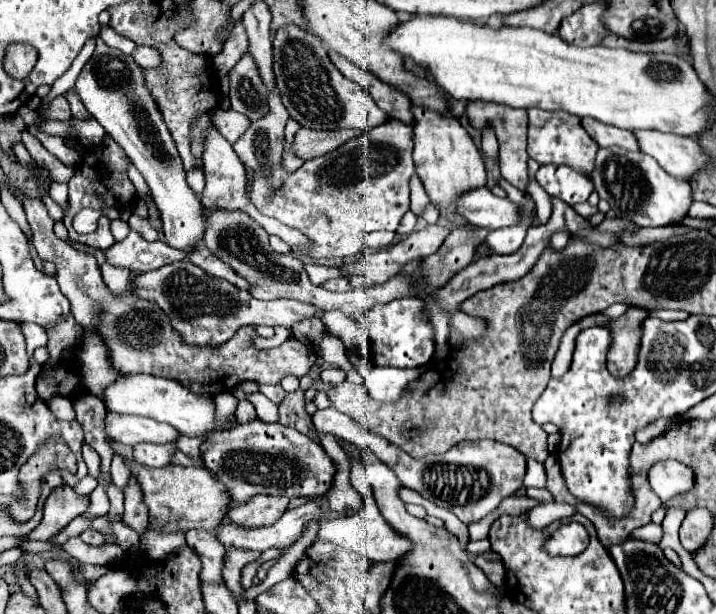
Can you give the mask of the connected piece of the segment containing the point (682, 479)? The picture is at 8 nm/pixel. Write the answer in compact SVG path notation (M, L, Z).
M660 461L650 469L648 481L654 493L662 501L668 501L676 495L688 493L694 487L694 471L682 463Z

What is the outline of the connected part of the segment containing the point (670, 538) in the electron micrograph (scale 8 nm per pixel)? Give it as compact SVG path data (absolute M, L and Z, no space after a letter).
M670 507L668 509L668 513L666 513L664 521L662 521L662 527L664 527L664 539L660 543L662 549L672 547L672 549L678 551L678 555L684 553L684 549L682 549L682 545L678 541L678 527L680 527L684 517L686 517L686 511L682 507Z

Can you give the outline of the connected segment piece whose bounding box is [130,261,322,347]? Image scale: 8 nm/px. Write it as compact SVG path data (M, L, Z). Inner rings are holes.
M174 261L162 269L142 273L130 283L130 287L142 299L154 301L158 309L170 317L170 325L180 333L182 341L200 347L224 345L224 341L230 341L234 333L244 325L282 325L290 329L304 317L322 315L316 307L292 299L258 301L250 297L248 291L240 291L224 279L206 275L198 265L190 261Z

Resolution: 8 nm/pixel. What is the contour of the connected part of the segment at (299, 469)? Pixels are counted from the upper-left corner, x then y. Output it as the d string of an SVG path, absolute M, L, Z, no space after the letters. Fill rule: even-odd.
M260 419L228 431L214 431L200 449L202 465L228 487L236 503L246 503L256 495L282 495L288 499L326 497L336 475L336 465L322 445L296 429Z

